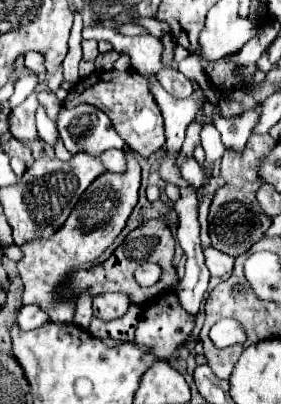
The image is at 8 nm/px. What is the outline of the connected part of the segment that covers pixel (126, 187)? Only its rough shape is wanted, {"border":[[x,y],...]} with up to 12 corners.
{"border":[[141,166],[103,172],[51,238],[29,242],[17,268],[23,306],[73,322],[57,300],[73,268],[95,262],[137,204]]}

